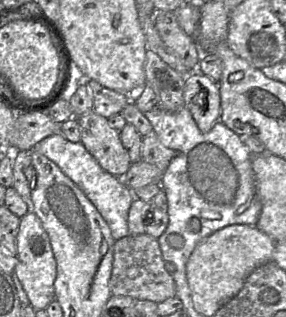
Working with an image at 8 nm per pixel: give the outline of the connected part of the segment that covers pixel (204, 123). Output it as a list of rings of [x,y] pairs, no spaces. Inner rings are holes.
[[[198,71],[191,72],[186,76],[184,102],[198,128],[202,132],[208,132],[220,120],[219,82]]]

